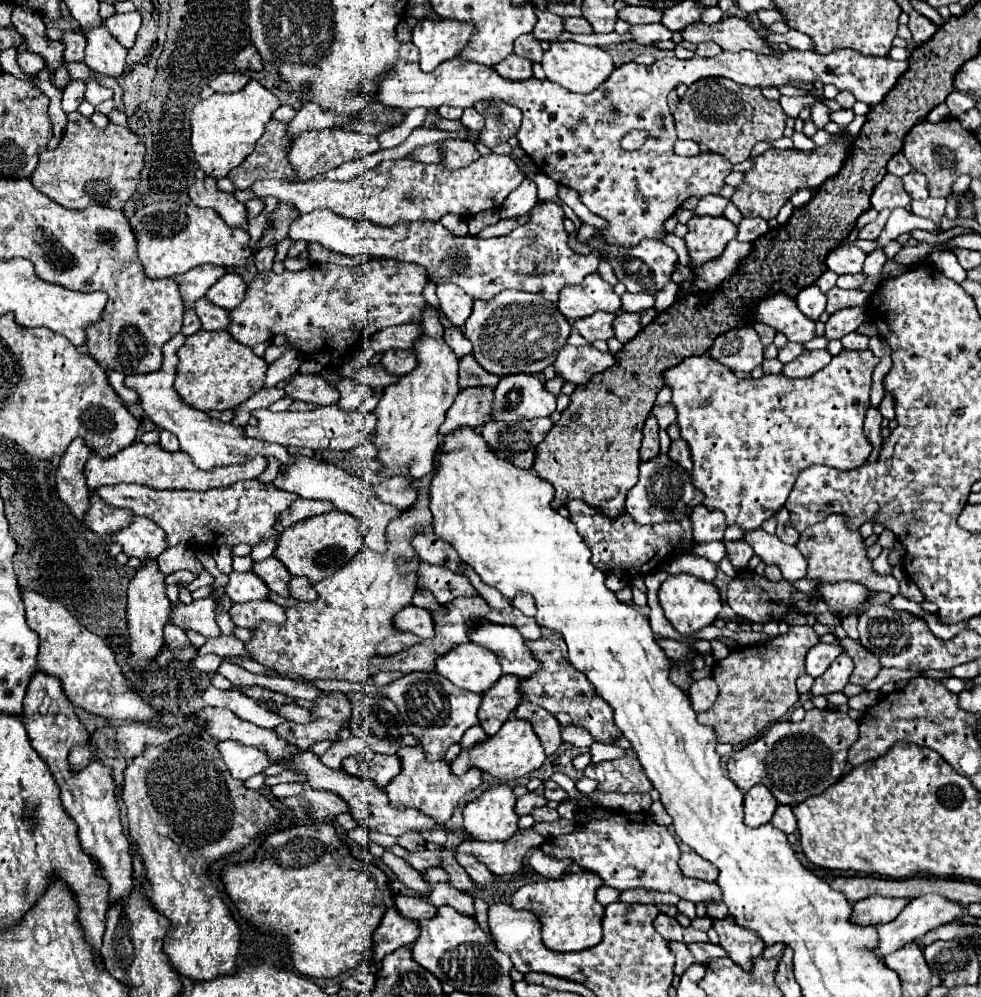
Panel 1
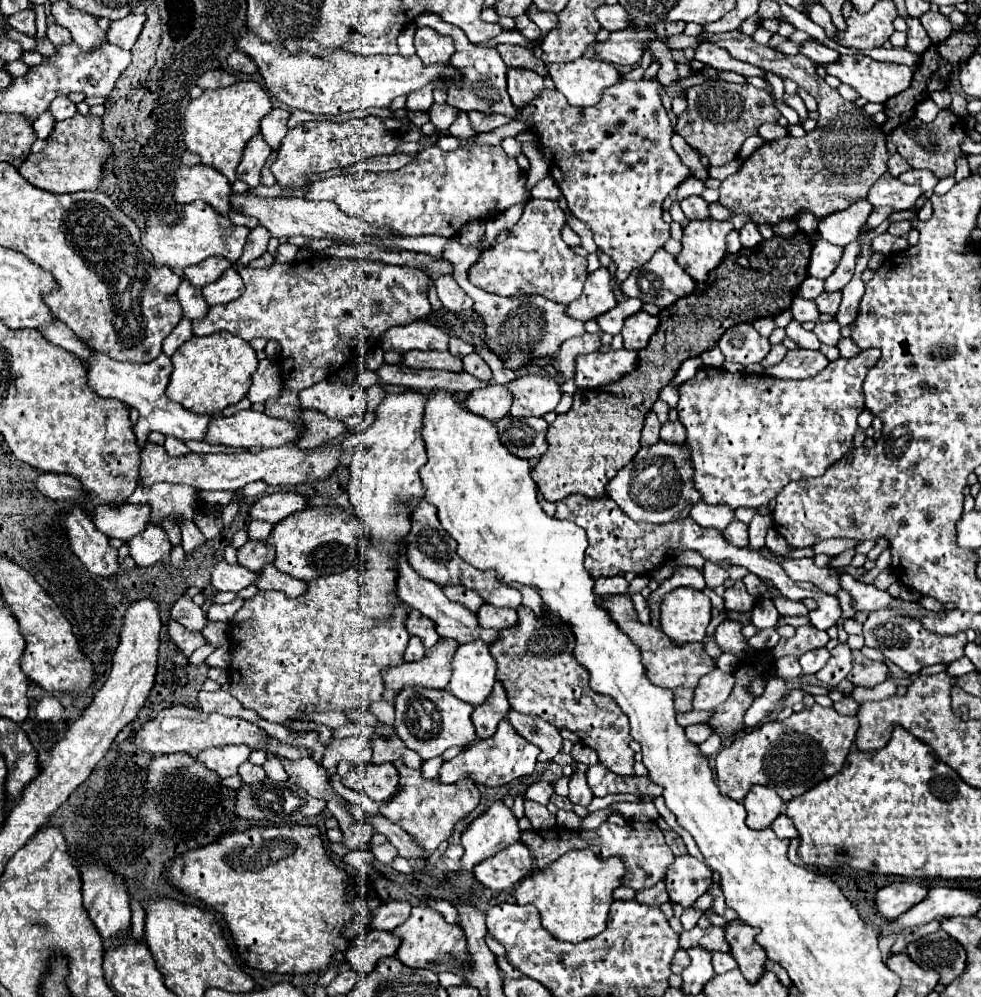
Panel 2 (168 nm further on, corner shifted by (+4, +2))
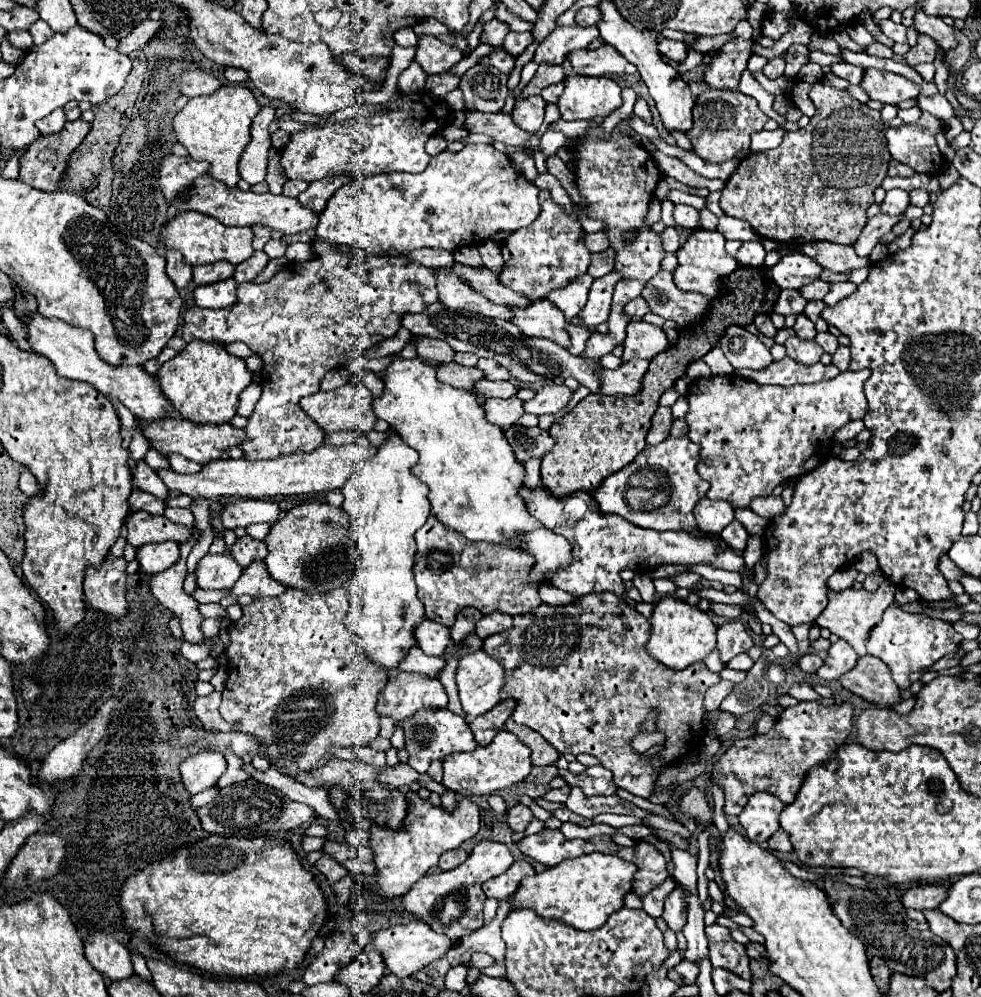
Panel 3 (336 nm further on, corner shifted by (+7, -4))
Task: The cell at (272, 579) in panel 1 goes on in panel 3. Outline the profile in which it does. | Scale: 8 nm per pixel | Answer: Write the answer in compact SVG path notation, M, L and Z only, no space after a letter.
M245 535L233 543L231 555L241 567L249 567L253 561L261 561L267 557L267 545L263 541L257 541L257 539Z

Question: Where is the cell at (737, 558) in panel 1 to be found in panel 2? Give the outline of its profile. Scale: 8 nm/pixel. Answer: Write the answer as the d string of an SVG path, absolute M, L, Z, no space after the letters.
M736 519L724 529L722 535L726 535L726 539L730 539L730 543L734 543L736 547L746 547L748 545L748 525L744 525Z

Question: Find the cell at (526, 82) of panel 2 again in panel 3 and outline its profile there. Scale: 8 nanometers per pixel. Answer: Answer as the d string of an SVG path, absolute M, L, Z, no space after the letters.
M521 95L515 99L515 109L511 113L515 125L519 125L527 133L537 133L541 129L543 117L545 117L545 99L535 95L529 99L523 99Z

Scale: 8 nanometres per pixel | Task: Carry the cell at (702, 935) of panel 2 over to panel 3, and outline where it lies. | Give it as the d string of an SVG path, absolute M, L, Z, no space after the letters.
M711 925L705 929L707 939L709 939L709 959L713 967L723 967L733 971L735 975L749 979L751 981L751 971L749 971L749 957L745 951L745 945L737 943L731 937L731 931L721 925Z

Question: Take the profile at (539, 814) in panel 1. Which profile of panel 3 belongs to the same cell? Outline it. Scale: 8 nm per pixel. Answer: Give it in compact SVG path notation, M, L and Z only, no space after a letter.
M517 803L513 809L507 811L507 825L511 831L525 831L529 821L533 819L533 813L529 807Z

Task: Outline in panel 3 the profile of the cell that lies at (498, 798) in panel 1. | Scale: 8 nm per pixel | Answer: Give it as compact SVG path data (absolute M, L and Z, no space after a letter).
M481 841L475 845L469 859L457 869L419 879L411 891L403 895L403 909L427 923L435 933L445 933L453 943L459 943L463 937L483 927L483 901L487 899L481 889L483 881L505 873L511 863L513 857L505 843Z

